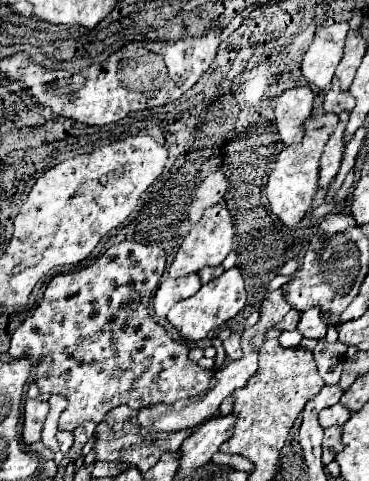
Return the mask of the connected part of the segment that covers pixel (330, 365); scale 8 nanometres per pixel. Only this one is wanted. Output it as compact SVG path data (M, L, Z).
M325 338L319 340L317 346L315 346L313 356L315 356L315 362L317 362L319 374L327 384L337 384L339 382L347 348L347 344L339 341L331 344Z

